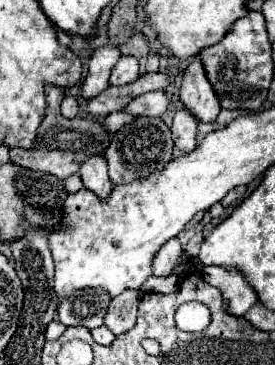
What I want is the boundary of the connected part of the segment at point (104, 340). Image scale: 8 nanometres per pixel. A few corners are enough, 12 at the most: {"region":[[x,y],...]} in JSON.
{"region":[[106,326],[92,330],[92,338],[98,344],[108,346],[114,340]]}

